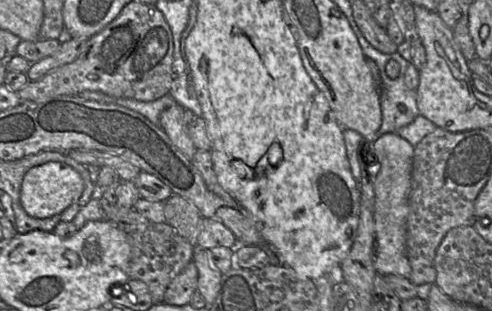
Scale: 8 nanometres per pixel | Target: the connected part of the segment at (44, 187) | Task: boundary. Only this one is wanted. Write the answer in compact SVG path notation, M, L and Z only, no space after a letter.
M47 162L25 173L20 189L20 204L29 216L45 219L62 213L78 202L83 189L83 179L75 169L63 162Z

